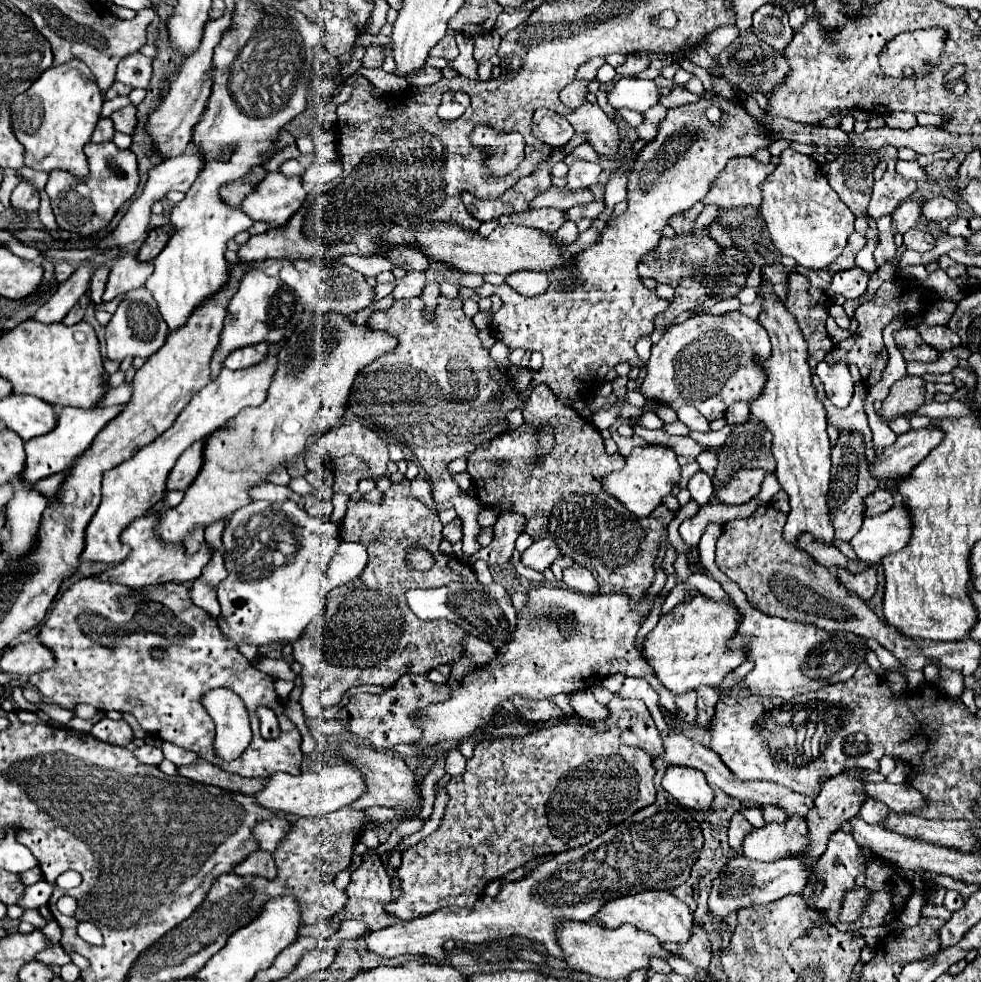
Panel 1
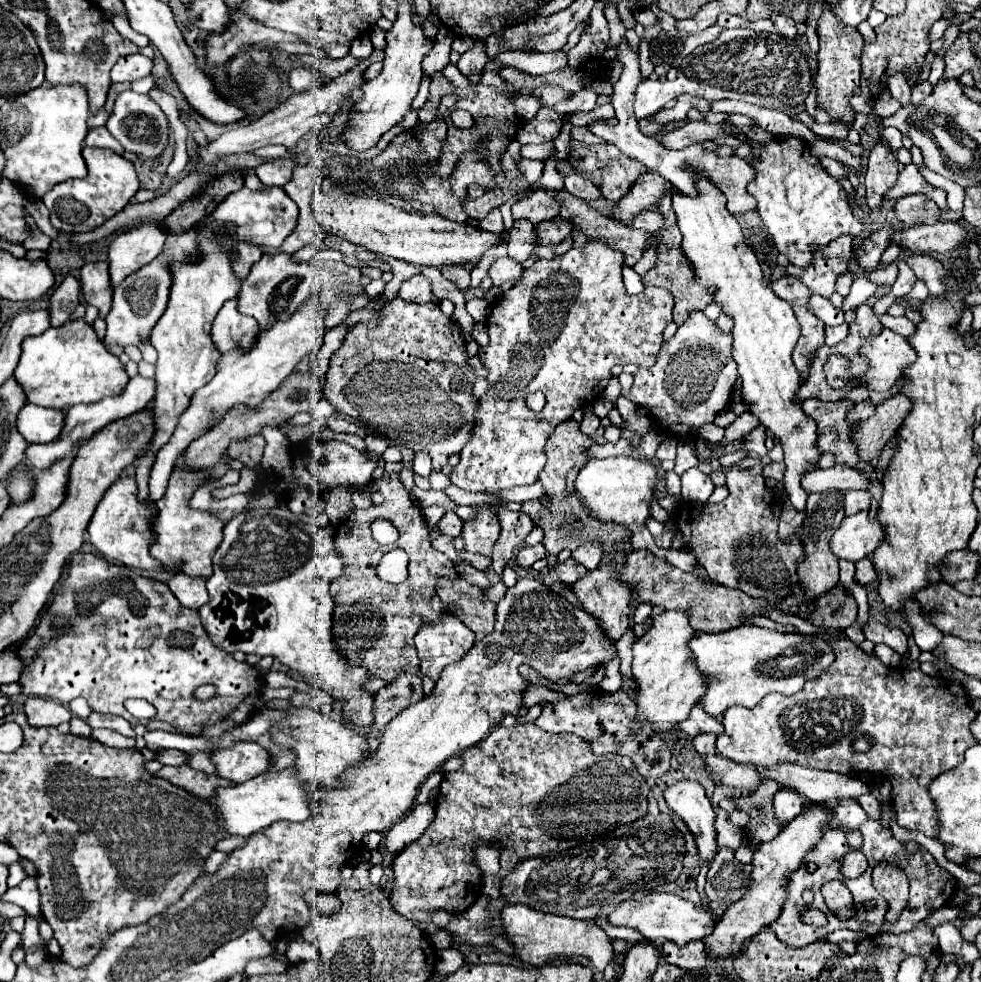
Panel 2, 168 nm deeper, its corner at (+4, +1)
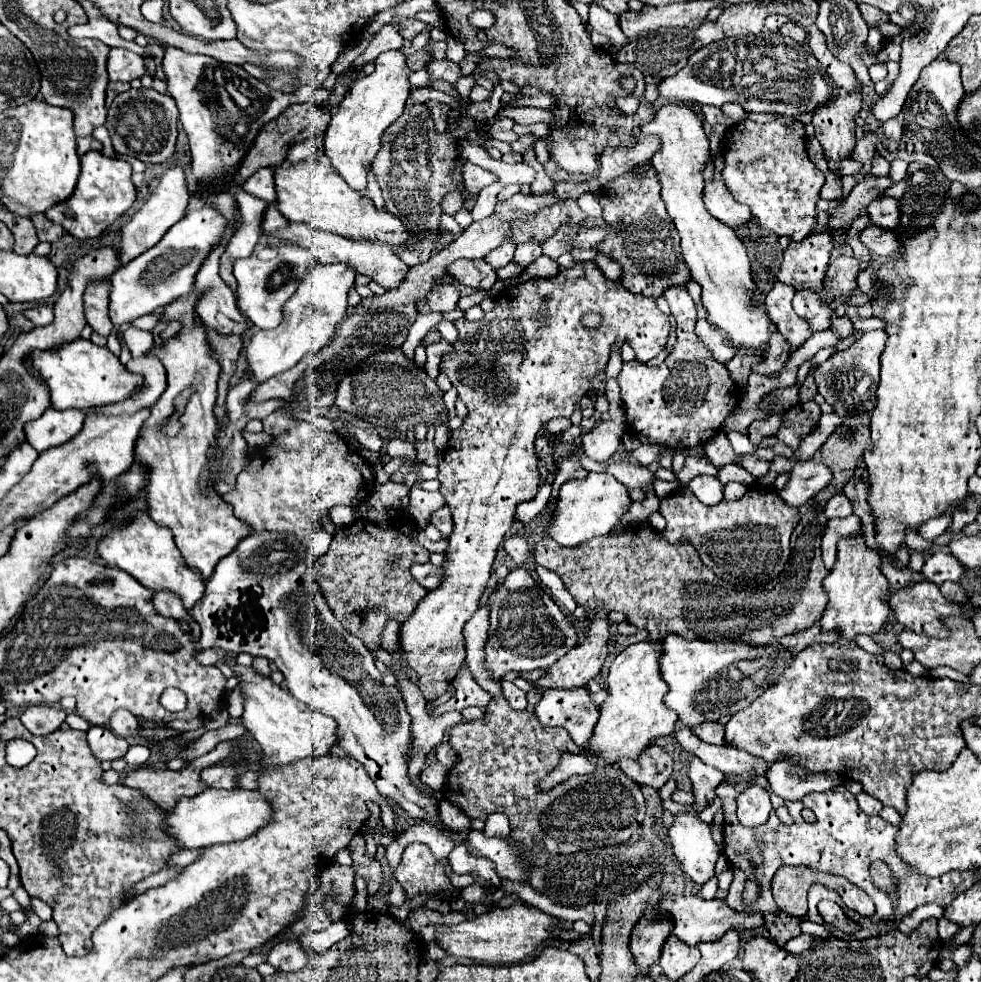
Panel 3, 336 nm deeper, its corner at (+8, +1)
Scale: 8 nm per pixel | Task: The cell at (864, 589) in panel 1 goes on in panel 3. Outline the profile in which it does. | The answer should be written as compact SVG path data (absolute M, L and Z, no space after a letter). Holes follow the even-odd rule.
M819 624L799 632L799 634L791 634L791 636L785 636L779 644L789 650L793 656L797 656L801 650L805 650L807 646L815 644L815 642L825 642L825 644L833 644L839 640L839 632L821 632Z

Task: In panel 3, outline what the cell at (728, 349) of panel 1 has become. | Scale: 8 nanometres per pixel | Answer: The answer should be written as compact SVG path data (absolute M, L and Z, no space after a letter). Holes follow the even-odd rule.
M671 286L663 296L677 320L675 350L655 368L641 366L637 360L623 362L617 380L621 384L621 402L627 424L655 444L685 450L705 444L719 432L725 418L737 408L739 390L729 378L727 368L721 362L715 362L711 352L695 336L693 328L697 322L697 310L687 288Z

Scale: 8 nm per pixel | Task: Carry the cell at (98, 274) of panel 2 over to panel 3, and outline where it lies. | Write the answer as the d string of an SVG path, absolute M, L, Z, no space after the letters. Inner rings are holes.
M107 282L91 284L85 294L85 316L93 332L101 336L109 336L113 330L107 304L109 304L109 284Z

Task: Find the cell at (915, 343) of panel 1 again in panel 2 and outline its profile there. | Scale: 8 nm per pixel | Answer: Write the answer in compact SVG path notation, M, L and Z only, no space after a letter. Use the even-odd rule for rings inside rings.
M883 328L881 334L861 348L861 354L869 358L869 370L863 376L863 386L875 392L889 390L901 376L903 368L915 358L915 350L907 338Z

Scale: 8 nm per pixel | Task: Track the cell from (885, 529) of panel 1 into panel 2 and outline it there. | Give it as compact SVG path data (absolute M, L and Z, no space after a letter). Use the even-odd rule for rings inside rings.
M859 512L853 516L847 516L841 526L835 530L831 538L831 550L837 558L847 558L851 562L859 562L861 558L869 556L881 542L885 542L885 530L877 518L871 518L869 512Z

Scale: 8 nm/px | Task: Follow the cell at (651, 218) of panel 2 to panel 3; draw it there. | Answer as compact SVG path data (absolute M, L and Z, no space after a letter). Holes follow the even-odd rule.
M561 226L555 236L551 236L541 248L543 254L557 260L561 254L571 252L573 248L593 248L597 242L601 242L609 232L609 226L573 226L565 228Z

